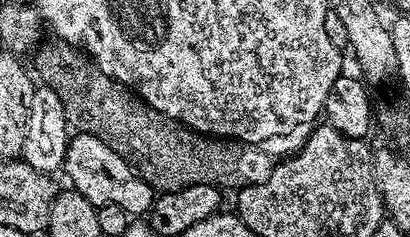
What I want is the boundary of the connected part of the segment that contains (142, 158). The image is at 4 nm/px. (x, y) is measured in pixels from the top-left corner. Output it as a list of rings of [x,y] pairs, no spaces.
[[[44,40],[34,50],[33,69],[38,80],[61,99],[68,126],[113,147],[113,151],[117,151],[117,155],[121,155],[121,159],[125,159],[152,189],[172,193],[194,185],[217,185],[223,191],[238,191],[244,185],[256,185],[269,179],[273,160],[263,153],[264,150],[255,150],[234,139],[198,133],[196,129],[166,117],[142,101],[138,93],[132,93],[120,81],[105,75],[82,49],[66,41],[50,40]]]

